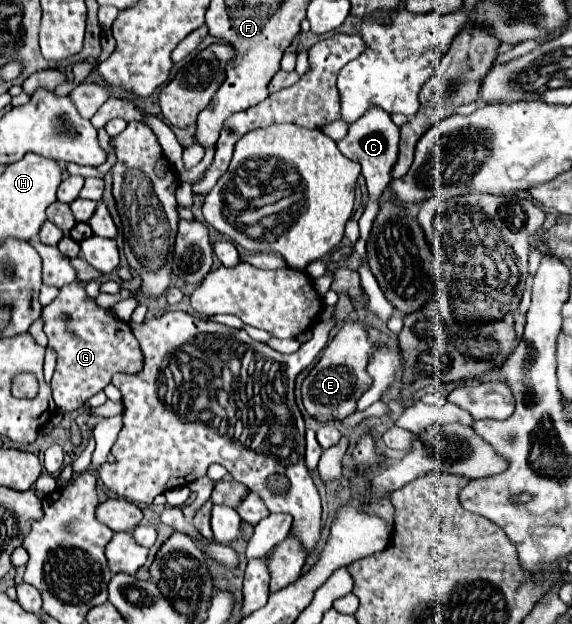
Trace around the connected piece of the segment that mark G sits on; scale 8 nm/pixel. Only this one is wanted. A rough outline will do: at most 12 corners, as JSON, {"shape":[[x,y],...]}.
{"shape":[[74,281],[42,309],[52,393],[76,411],[144,353]]}

